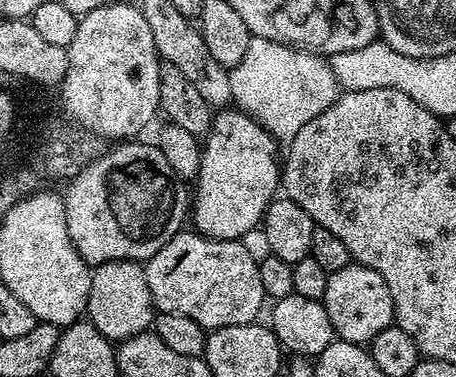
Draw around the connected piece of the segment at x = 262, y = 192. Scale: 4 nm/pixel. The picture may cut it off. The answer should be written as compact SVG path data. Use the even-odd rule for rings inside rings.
M222 109L213 116L202 147L202 160L196 186L192 191L192 223L199 235L207 239L241 240L250 230L261 224L268 205L280 191L280 159L274 156L275 139L251 115L237 109Z

